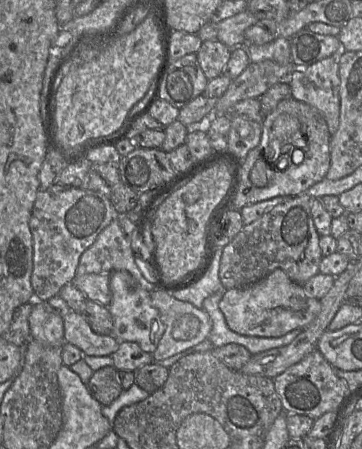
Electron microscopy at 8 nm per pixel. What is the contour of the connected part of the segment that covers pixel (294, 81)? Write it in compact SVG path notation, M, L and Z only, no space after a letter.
M331 56L328 58L324 58L312 65L309 65L307 67L295 67L295 70L289 75L289 77L287 78L286 81L281 81L281 82L287 82L290 86L291 89L291 97L297 101L306 103L308 105L310 105L311 107L317 109L320 114L322 115L322 117L324 118L324 120L326 121L326 124L328 126L328 130L329 133L331 134L331 136L333 136L339 126L339 115L340 115L340 98L339 98L339 87L340 87L340 78L339 78L339 64L338 64L338 56Z

